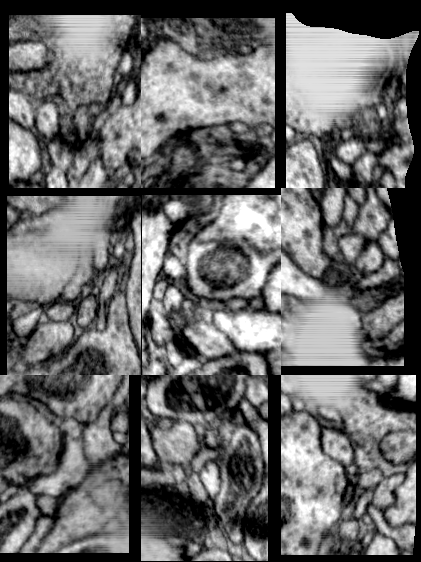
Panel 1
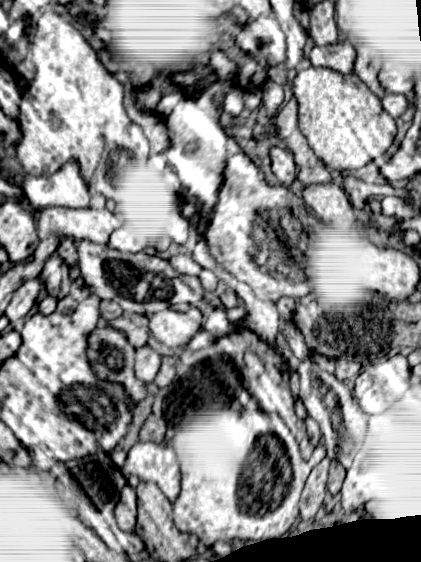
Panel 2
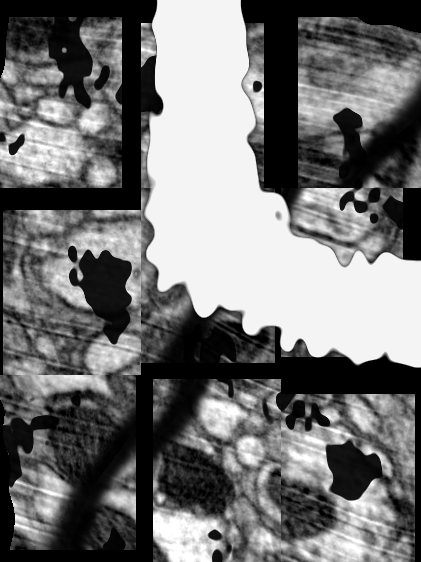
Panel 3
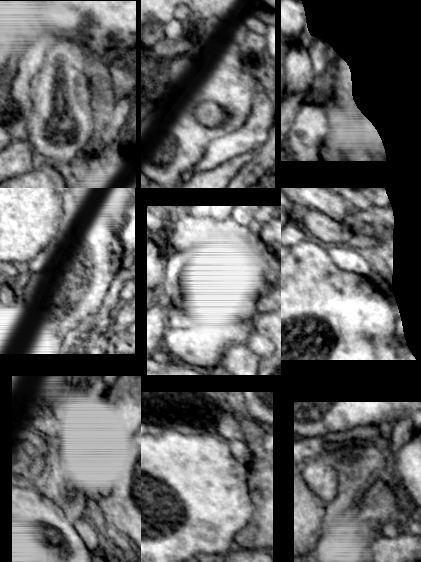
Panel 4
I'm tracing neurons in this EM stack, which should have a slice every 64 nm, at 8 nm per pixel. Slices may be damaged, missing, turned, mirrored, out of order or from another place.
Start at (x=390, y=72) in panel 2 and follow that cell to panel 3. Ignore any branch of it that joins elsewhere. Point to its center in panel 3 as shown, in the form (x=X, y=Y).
(x=42, y=219)

